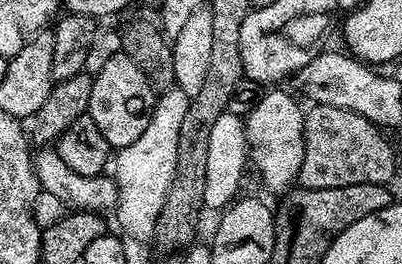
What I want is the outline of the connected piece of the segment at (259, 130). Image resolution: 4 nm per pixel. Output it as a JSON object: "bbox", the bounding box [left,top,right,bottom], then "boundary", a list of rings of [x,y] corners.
{"bbox":[245,88,305,193],"boundary":[[[282,88],[263,93],[262,99],[245,117],[246,143],[251,165],[254,166],[266,189],[285,193],[297,181],[300,164],[303,163],[305,122],[304,106],[297,97],[285,94]]]}

